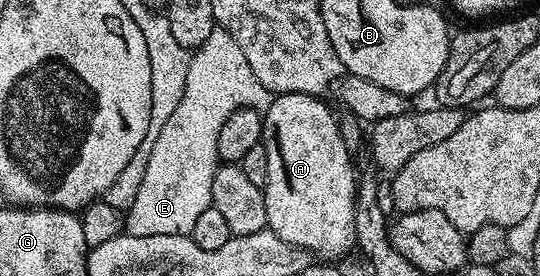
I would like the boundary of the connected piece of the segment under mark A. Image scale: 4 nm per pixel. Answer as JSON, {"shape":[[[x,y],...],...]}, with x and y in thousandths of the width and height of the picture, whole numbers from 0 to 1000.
{"shape":[[[517,341],[502,366],[500,388],[489,406],[485,431],[485,507],[481,525],[496,551],[496,652],[489,678],[493,707],[493,750],[496,754],[496,830],[519,855],[520,870],[530,870],[533,884],[548,888],[559,902],[572,906],[581,928],[596,942],[633,942],[648,902],[657,902],[659,866],[656,855],[656,692],[659,685],[659,616],[648,591],[652,547],[637,522],[633,504],[633,464],[628,431],[619,431],[619,413],[602,384],[594,351],[578,341]]]}

